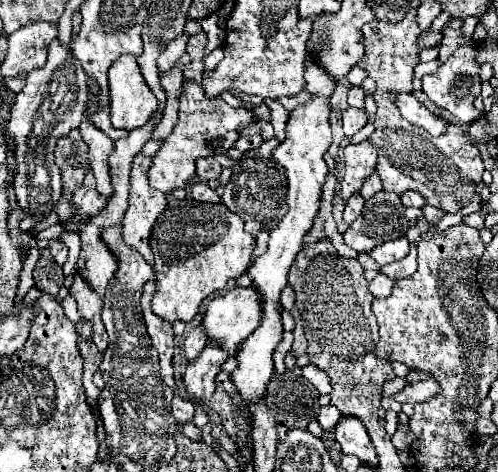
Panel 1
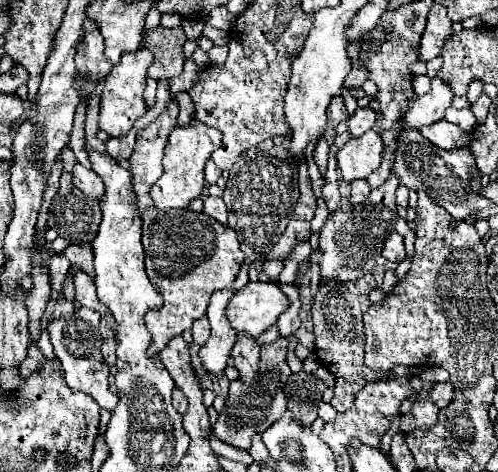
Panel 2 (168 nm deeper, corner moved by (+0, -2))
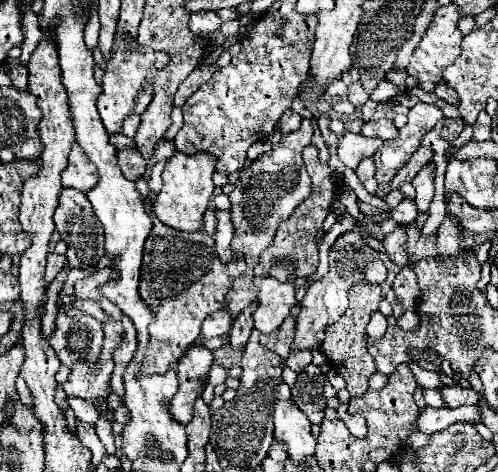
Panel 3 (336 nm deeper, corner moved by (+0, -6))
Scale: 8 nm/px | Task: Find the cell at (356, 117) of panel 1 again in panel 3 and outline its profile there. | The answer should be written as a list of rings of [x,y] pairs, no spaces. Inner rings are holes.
[[[381,118],[381,120],[365,122],[363,128],[361,128],[361,134],[363,134],[363,136],[369,136],[369,138],[393,140],[393,138],[397,138],[399,130],[397,130],[397,126],[393,124],[393,120],[389,120],[389,118]]]

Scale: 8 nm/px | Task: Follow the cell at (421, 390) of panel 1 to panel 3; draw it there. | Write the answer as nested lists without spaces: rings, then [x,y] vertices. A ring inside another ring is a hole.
[[[447,386],[441,390],[443,392],[443,398],[447,402],[449,408],[457,408],[457,406],[471,406],[471,404],[477,404],[481,394],[473,388],[461,388],[461,386]]]

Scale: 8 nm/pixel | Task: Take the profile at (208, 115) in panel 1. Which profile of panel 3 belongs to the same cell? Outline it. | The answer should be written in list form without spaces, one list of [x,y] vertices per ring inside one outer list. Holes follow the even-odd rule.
[[[181,152],[173,154],[163,170],[163,188],[153,204],[157,218],[175,230],[195,232],[203,230],[203,214],[209,208],[209,198],[215,190],[211,176],[215,174],[215,158],[207,152],[199,152],[195,156],[185,156]]]

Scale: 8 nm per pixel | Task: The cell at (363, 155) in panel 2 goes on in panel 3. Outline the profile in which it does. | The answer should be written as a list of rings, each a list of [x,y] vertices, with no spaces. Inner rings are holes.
[[[345,132],[339,140],[339,148],[337,148],[337,156],[339,160],[355,170],[359,166],[359,162],[363,158],[369,158],[373,156],[379,148],[381,148],[383,140],[377,140],[377,138],[365,138],[363,134],[353,134],[353,132]]]

